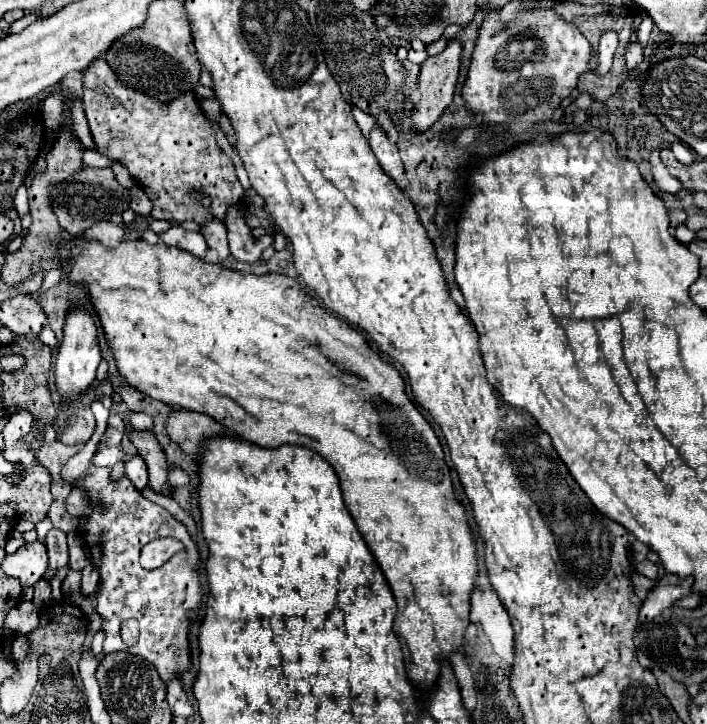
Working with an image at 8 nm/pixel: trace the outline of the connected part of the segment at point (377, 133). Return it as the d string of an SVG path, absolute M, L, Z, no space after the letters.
M373 128L371 136L369 136L369 146L387 176L391 176L393 180L403 176L403 160L399 156L399 150L397 150L395 142L391 142L387 138L385 132L381 132L379 128Z

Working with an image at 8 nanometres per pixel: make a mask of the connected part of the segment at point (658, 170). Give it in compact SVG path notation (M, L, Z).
M663 142L661 146L657 146L657 148L653 148L653 150L651 150L651 158L649 158L651 174L653 174L655 184L657 184L663 192L679 194L679 192L683 192L683 190L685 190L685 186L683 186L675 176L671 176L671 174L665 170L665 164L663 164L663 162L661 162L661 158L659 158L659 152L661 152L663 148L667 148L667 146L671 146L671 144L669 144L669 142Z

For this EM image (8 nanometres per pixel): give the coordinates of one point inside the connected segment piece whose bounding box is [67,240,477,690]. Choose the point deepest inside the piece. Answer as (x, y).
(257, 353)

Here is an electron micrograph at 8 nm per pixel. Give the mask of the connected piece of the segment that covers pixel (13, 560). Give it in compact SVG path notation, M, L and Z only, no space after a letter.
M43 542L21 546L15 554L9 554L3 562L5 574L11 574L23 588L35 586L47 570L47 550Z

